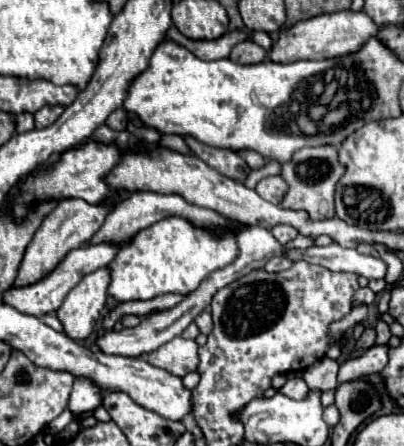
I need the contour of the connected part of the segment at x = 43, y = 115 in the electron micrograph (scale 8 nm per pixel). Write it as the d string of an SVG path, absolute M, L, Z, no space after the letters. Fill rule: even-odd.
M47 105L43 109L39 109L35 113L35 127L37 129L43 129L43 127L49 127L51 123L55 123L63 113L63 107L61 105Z

